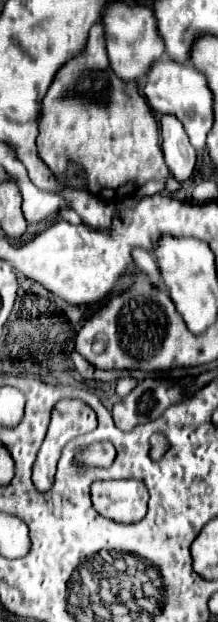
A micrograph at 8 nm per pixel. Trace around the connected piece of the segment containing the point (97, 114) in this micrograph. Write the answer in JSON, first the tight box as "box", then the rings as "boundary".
{"box":[37,23,181,201],"boundary":[[[101,23],[91,27],[81,53],[57,71],[41,103],[37,153],[57,177],[65,173],[69,161],[85,169],[89,191],[107,201],[127,197],[153,179],[165,181],[165,191],[171,197],[181,189],[165,165],[159,125],[145,97],[137,91],[137,83],[117,77],[109,67]]]}

